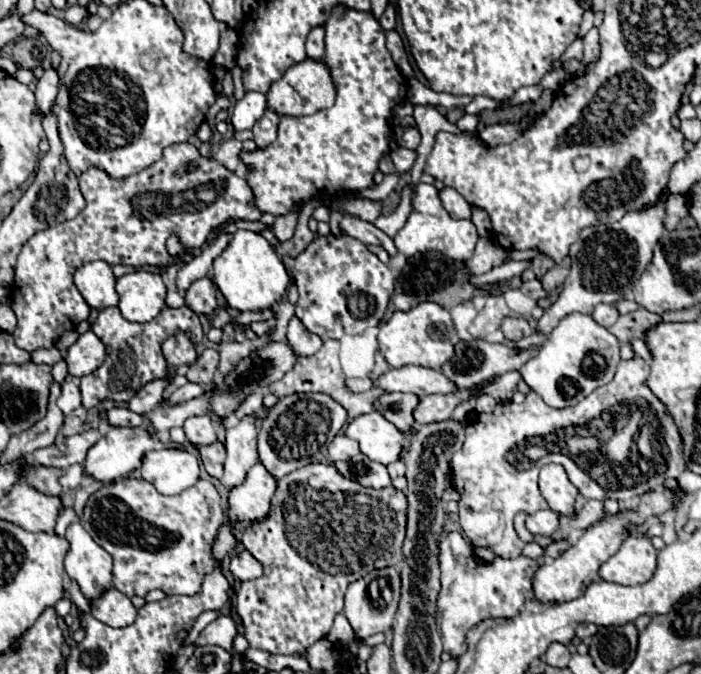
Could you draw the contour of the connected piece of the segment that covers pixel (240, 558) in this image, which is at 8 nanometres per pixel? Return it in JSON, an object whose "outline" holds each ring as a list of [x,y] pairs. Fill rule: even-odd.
{"outline":[[[242,550],[240,554],[232,556],[230,570],[240,580],[254,580],[262,576],[262,564],[248,550]]]}

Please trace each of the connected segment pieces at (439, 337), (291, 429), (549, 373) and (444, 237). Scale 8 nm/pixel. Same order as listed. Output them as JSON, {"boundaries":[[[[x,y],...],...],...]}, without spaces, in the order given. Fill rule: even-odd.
{"boundaries":[[[[422,302],[408,312],[394,312],[388,322],[380,326],[378,332],[378,346],[382,356],[392,368],[400,368],[406,364],[426,366],[438,370],[446,360],[452,358],[454,346],[458,342],[456,328],[452,324],[450,312],[434,302]]],[[[326,394],[284,396],[262,420],[258,434],[258,458],[274,478],[282,478],[284,474],[290,474],[312,462],[326,462],[328,444],[346,420],[346,410]]],[[[568,314],[550,332],[548,340],[542,344],[538,354],[530,358],[520,374],[526,384],[536,390],[542,400],[552,408],[566,408],[578,404],[596,388],[608,384],[614,378],[616,366],[620,362],[620,344],[614,334],[604,326],[594,322],[588,314]]],[[[418,184],[416,194],[412,200],[412,212],[404,224],[404,228],[394,236],[396,248],[406,254],[414,256],[416,252],[426,252],[426,250],[436,250],[442,252],[448,258],[458,258],[458,260],[468,260],[474,254],[478,242],[478,230],[472,222],[458,222],[454,220],[442,206],[438,198],[438,188],[432,184]]]]}

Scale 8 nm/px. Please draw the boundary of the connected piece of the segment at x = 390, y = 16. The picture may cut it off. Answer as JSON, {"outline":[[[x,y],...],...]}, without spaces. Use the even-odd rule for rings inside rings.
{"outline":[[[392,4],[386,6],[384,16],[382,16],[378,22],[380,22],[380,26],[382,26],[384,30],[394,30],[394,26],[396,26],[396,10],[394,10]]]}

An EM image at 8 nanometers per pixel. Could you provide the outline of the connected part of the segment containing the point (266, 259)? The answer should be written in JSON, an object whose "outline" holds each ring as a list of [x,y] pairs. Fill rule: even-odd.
{"outline":[[[236,230],[226,250],[218,258],[214,258],[212,274],[214,274],[214,284],[224,294],[228,306],[240,312],[264,310],[276,306],[286,294],[286,288],[290,284],[290,276],[278,254],[274,252],[274,248],[268,244],[264,236],[250,230]]]}

